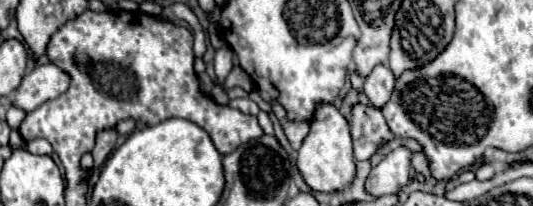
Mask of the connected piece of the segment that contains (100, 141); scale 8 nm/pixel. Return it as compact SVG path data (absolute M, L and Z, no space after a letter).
M105 128L105 130L97 132L97 140L95 140L95 148L93 148L95 168L99 168L99 164L103 164L107 160L115 142L117 142L117 130L115 128Z

